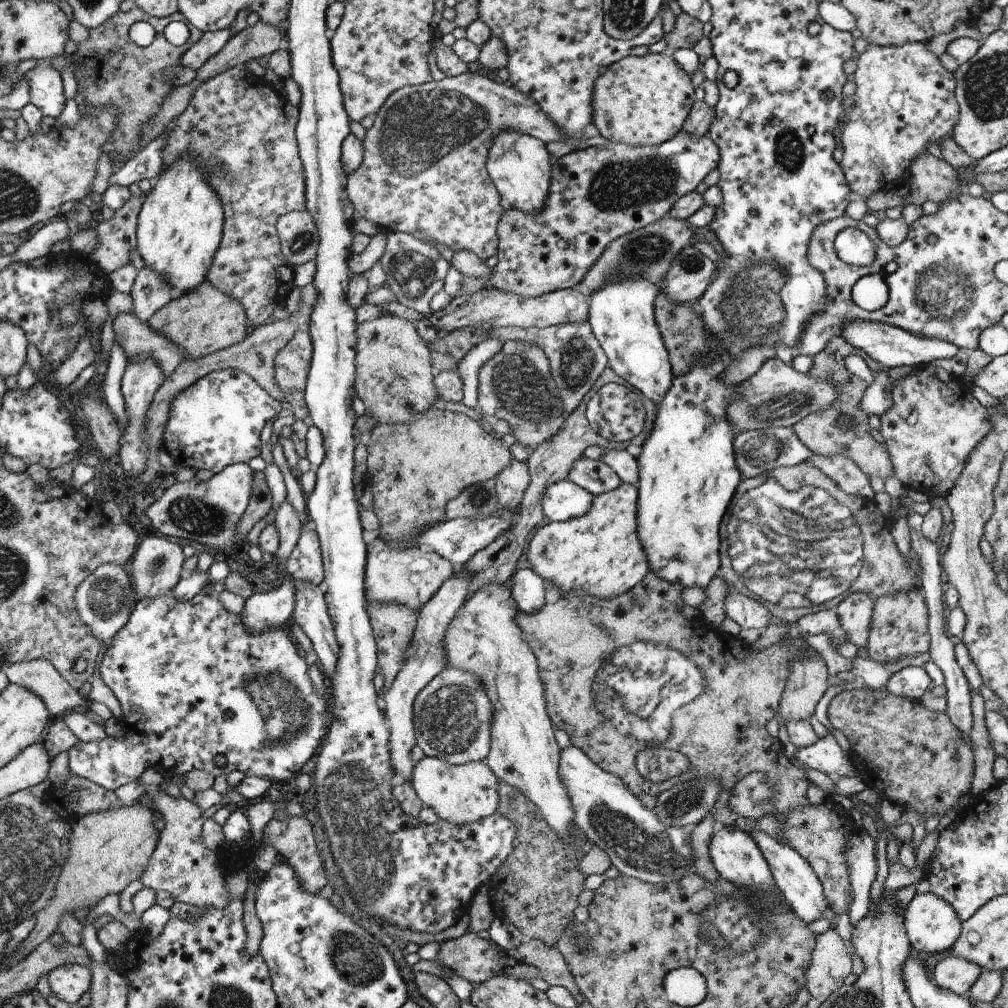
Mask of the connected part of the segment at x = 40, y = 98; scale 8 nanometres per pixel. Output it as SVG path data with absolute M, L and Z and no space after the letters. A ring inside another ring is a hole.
M48 63L28 71L29 96L43 116L58 118L66 106L61 74Z

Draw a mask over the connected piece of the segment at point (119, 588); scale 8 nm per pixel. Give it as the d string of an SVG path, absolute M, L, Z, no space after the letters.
M104 563L85 578L76 590L75 601L79 616L100 642L114 639L130 619L133 606L138 600L130 585L130 576L127 566Z

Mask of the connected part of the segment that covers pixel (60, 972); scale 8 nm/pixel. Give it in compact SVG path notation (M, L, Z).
M61 965L48 975L51 995L72 1006L90 989L91 971L89 968L74 965Z

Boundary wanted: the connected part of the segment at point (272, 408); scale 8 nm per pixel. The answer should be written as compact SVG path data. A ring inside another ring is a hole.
M239 369L210 372L189 388L173 396L163 433L163 447L176 465L189 472L209 470L216 475L233 463L249 463L261 455L261 432L266 421L276 414L284 414L281 401L272 398L254 378Z

